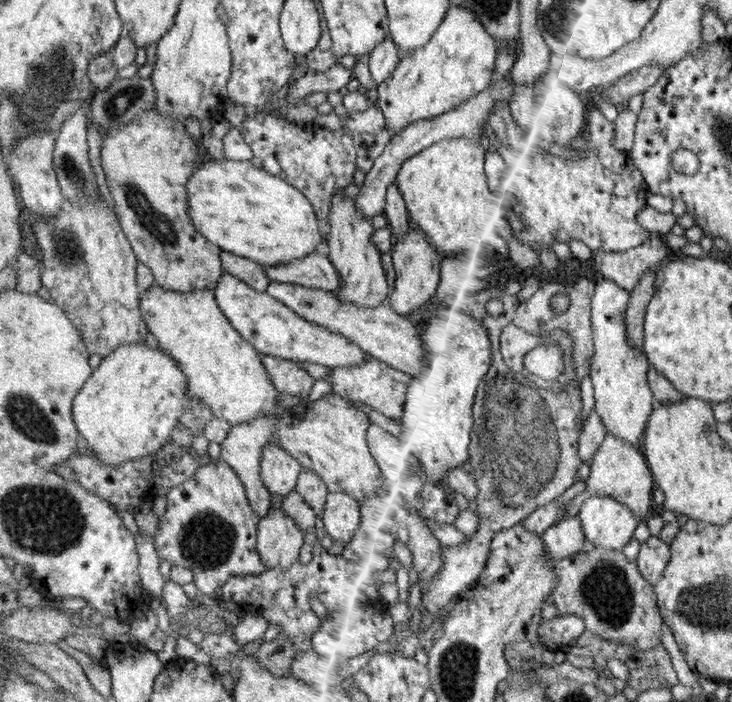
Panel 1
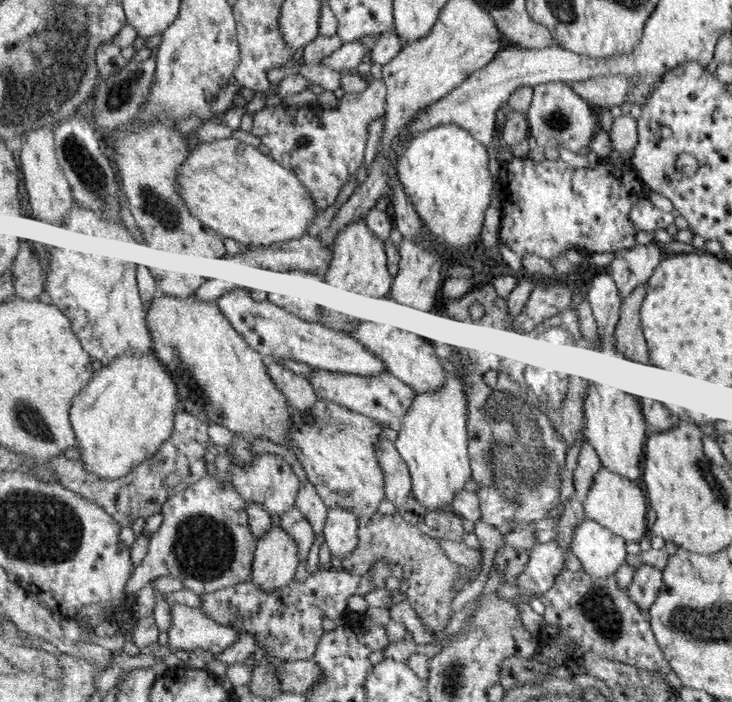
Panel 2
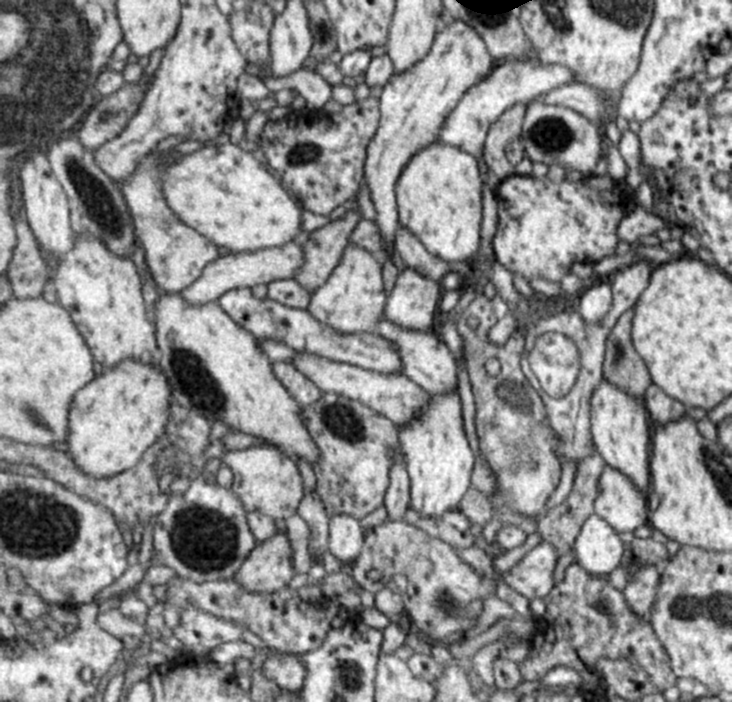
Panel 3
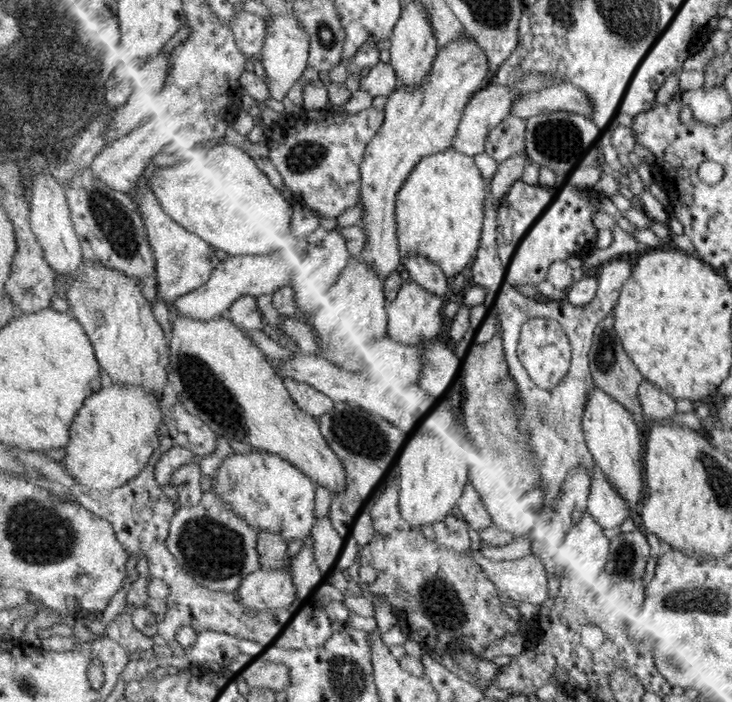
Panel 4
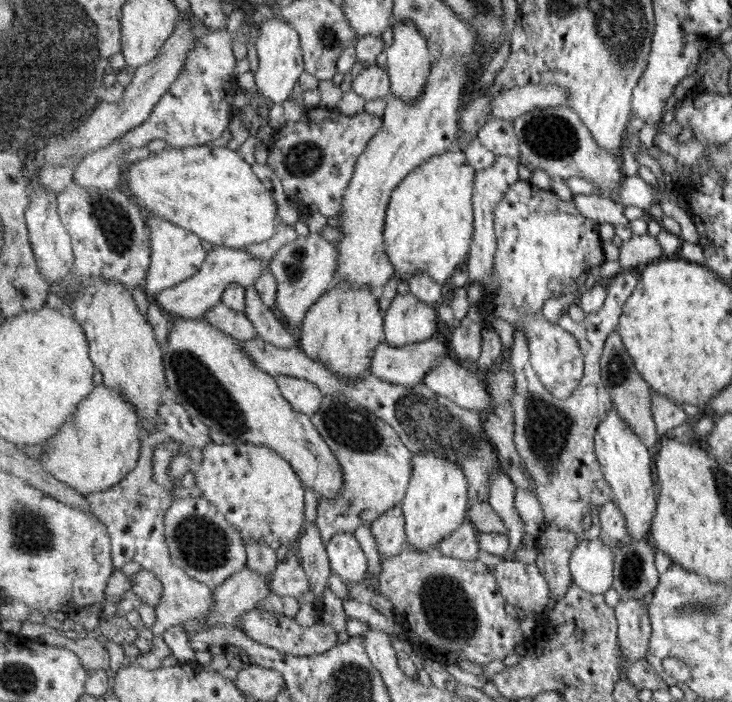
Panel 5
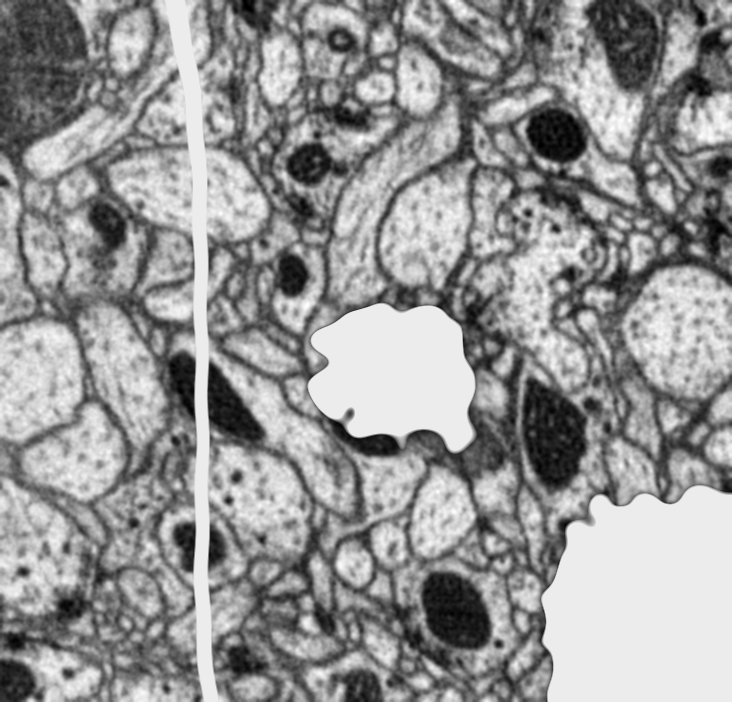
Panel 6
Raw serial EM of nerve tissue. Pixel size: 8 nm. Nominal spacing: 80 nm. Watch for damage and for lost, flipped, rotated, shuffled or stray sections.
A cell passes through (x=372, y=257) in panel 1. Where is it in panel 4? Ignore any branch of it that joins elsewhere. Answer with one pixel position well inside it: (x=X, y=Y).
(x=353, y=313)

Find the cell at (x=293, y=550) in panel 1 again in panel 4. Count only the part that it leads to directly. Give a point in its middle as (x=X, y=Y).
(x=265, y=590)

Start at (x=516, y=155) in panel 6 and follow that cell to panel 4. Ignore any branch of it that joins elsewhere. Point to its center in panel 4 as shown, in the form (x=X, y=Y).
(x=509, y=139)

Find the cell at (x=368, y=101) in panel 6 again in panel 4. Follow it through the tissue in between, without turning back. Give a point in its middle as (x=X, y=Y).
(x=382, y=81)

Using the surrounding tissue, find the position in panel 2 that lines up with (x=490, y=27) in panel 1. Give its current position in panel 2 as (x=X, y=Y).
(x=496, y=6)

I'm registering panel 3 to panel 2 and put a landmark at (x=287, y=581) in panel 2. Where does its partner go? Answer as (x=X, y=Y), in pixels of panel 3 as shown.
(x=289, y=572)

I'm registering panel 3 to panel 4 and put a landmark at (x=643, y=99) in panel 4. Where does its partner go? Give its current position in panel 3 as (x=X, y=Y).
(x=655, y=109)

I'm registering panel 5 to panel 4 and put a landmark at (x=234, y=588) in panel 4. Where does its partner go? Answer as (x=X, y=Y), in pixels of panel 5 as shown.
(x=224, y=579)

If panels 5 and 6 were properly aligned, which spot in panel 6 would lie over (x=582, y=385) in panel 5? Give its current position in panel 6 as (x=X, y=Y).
(x=589, y=384)

